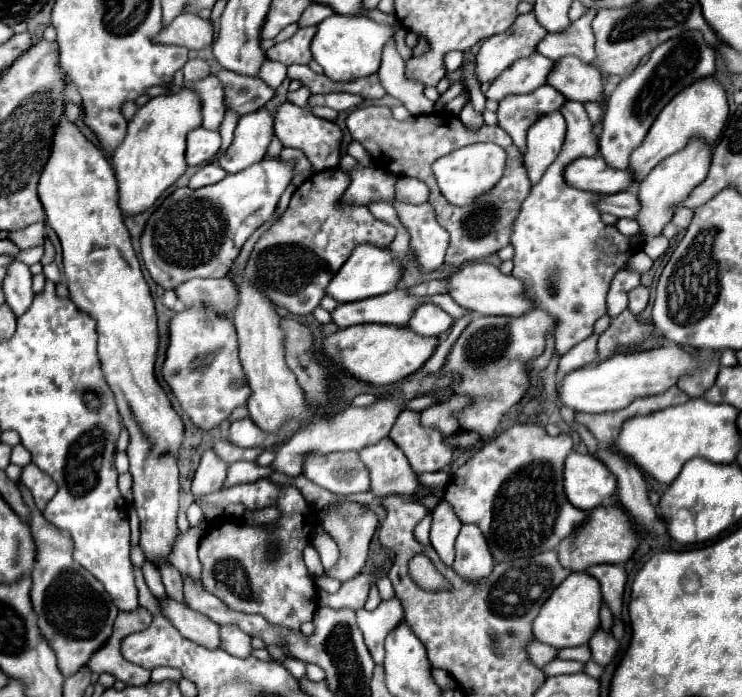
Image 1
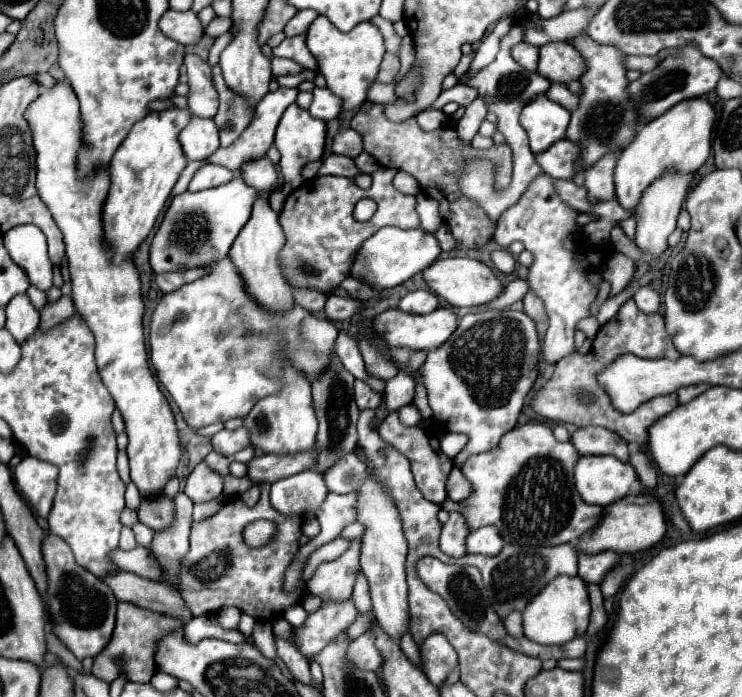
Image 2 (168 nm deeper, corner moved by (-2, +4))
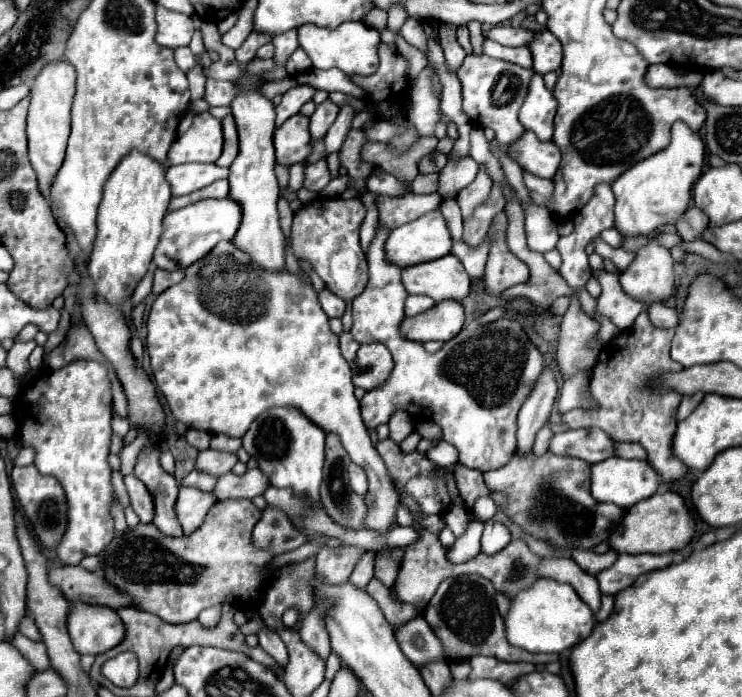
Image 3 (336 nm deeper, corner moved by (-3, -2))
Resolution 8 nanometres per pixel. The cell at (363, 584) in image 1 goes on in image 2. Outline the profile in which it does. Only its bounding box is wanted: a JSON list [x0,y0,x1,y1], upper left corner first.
[294,598,360,658]

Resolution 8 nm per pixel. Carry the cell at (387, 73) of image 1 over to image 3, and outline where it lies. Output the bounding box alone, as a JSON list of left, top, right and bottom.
[361,8,387,30]

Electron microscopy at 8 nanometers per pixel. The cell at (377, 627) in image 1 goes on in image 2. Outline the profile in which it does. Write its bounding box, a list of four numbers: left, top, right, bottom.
[348,632,382,672]

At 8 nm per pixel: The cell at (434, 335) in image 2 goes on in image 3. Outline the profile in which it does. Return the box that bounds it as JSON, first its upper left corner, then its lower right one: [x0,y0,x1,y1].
[401,302,465,342]

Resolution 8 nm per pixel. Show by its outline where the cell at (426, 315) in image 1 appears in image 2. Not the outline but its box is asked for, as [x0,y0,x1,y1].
[400,290,440,316]

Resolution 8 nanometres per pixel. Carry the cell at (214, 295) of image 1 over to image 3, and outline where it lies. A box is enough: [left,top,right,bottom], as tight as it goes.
[153,270,183,296]

